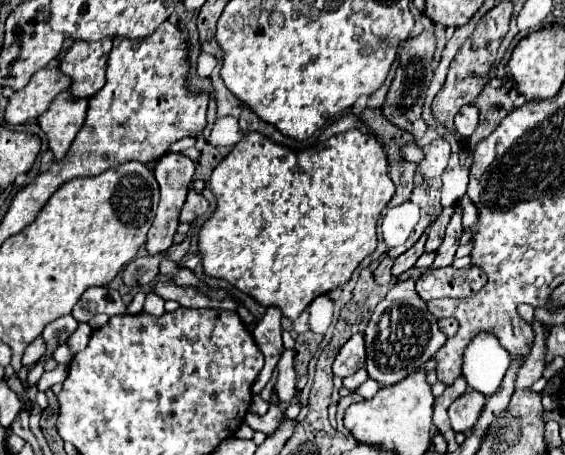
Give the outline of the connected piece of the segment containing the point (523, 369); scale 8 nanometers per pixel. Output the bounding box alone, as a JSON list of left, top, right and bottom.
[514,321,545,390]

